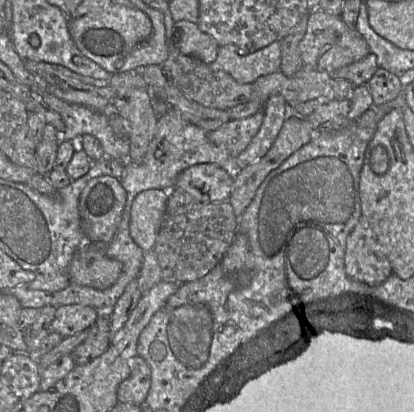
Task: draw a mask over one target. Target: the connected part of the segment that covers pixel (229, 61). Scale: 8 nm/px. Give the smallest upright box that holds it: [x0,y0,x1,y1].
[210,41,281,84]

